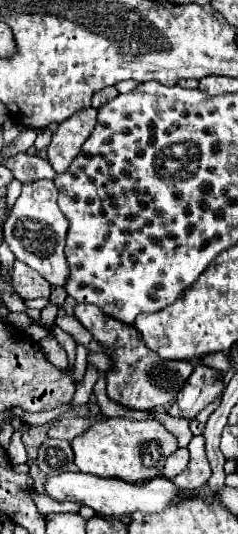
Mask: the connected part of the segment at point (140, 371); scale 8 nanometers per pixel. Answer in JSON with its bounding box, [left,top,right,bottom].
[75,304,193,410]

